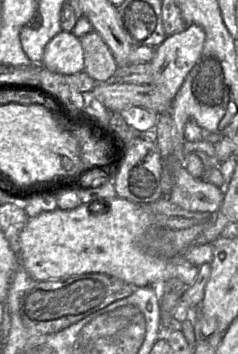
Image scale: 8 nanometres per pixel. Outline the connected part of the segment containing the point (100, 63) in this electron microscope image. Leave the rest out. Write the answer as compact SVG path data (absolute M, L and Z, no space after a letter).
M96 31L80 38L84 52L84 72L96 82L114 79L118 65L109 47Z

